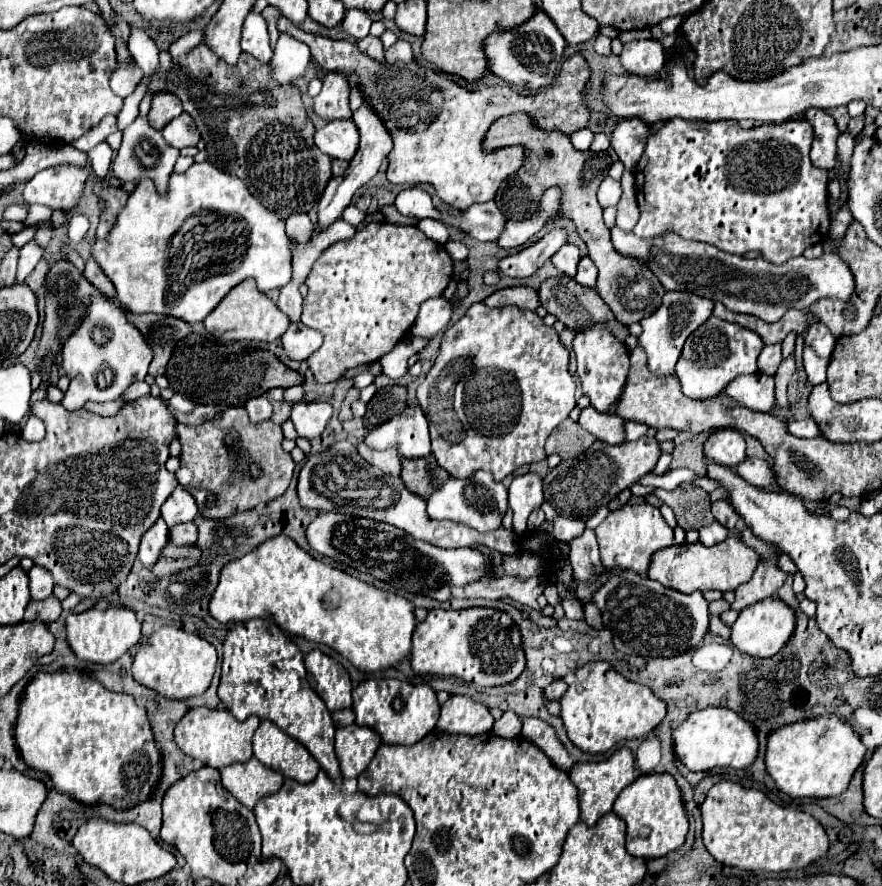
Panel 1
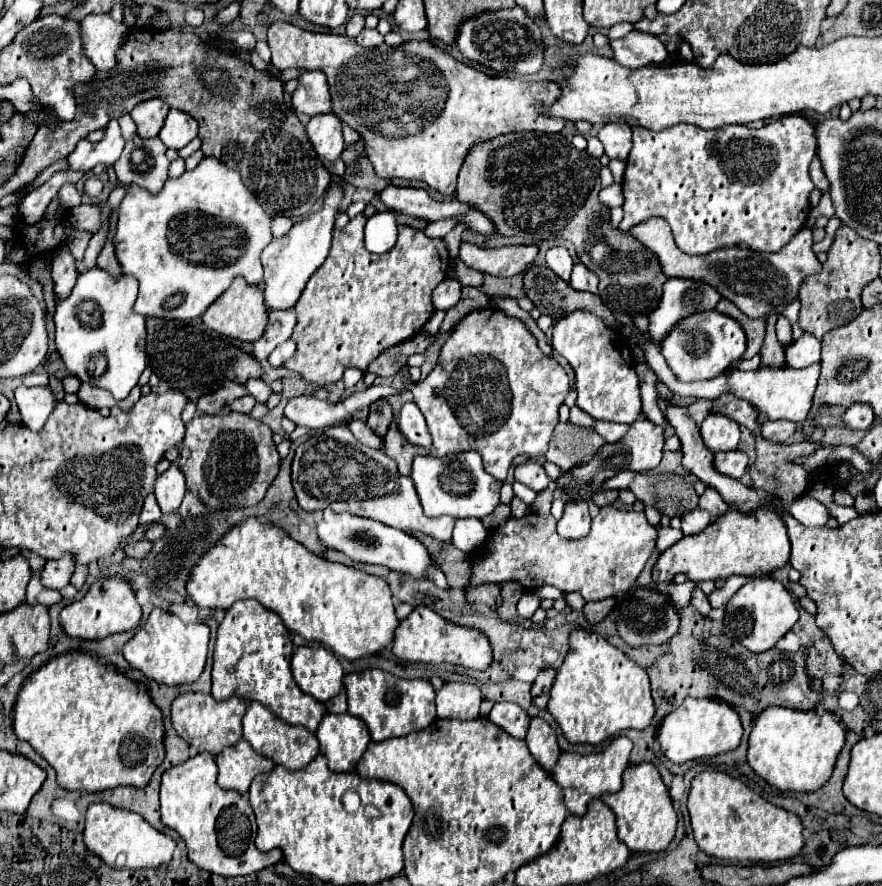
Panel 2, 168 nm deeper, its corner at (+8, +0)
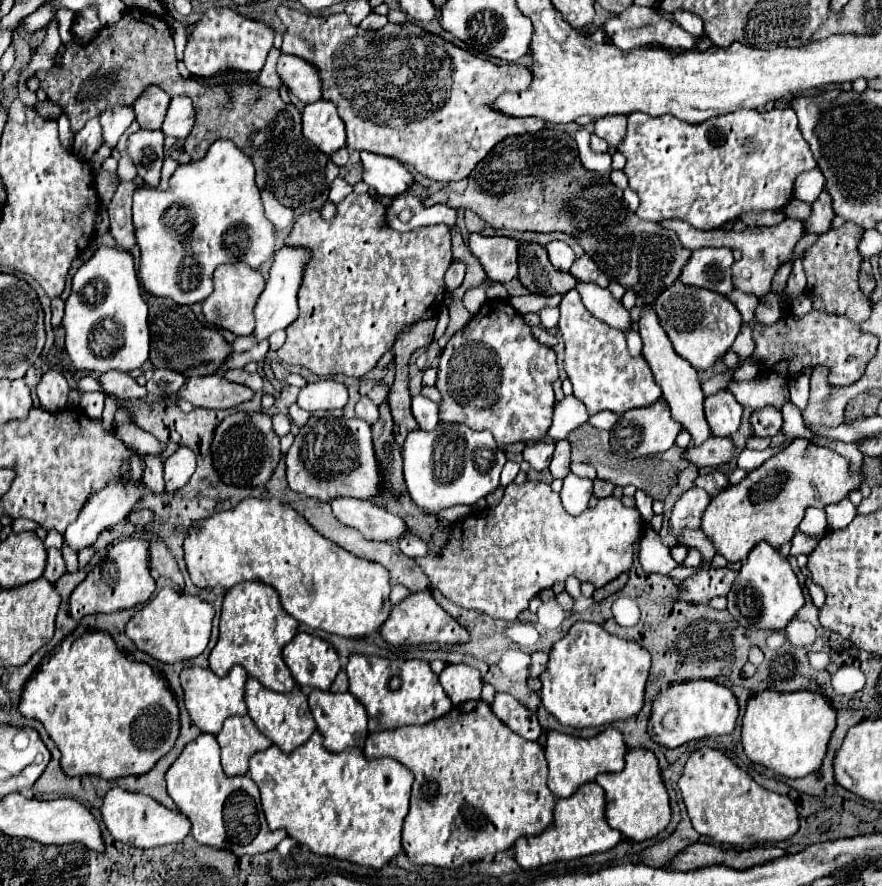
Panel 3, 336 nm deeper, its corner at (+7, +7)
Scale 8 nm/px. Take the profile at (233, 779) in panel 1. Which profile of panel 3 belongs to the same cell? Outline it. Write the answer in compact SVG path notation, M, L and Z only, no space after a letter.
M249 716L229 718L217 734L217 742L221 746L221 766L227 776L245 776L249 758L271 746Z

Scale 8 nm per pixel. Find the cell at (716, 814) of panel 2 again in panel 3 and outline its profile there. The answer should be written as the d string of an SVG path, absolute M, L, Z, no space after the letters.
M695 750L679 778L679 790L693 828L711 836L715 844L731 848L753 848L763 842L781 842L799 830L795 804L781 794L761 788L745 770L719 750Z

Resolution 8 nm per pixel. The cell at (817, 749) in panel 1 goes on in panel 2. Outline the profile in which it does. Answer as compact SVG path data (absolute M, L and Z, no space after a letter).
M766 707L754 719L748 737L748 765L780 791L816 791L830 779L836 757L844 747L844 735L840 719L830 711L818 715L816 711Z

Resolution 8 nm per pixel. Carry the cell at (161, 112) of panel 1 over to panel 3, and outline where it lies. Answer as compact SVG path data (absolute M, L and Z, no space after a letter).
M157 86L147 88L137 98L137 102L133 104L133 110L135 110L137 122L141 124L143 130L159 130L161 128L165 112L169 108L169 100L171 100L171 96L165 94Z

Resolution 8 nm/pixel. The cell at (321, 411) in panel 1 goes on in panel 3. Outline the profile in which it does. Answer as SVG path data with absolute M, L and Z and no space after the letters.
M335 380L313 382L301 388L297 396L297 404L307 412L337 410L347 404L347 388Z

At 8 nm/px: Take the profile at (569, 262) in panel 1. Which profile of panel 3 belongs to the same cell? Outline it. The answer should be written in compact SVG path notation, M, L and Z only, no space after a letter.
M549 242L547 244L547 252L549 252L549 260L557 270L569 270L573 260L575 260L575 252L565 244L565 242Z

